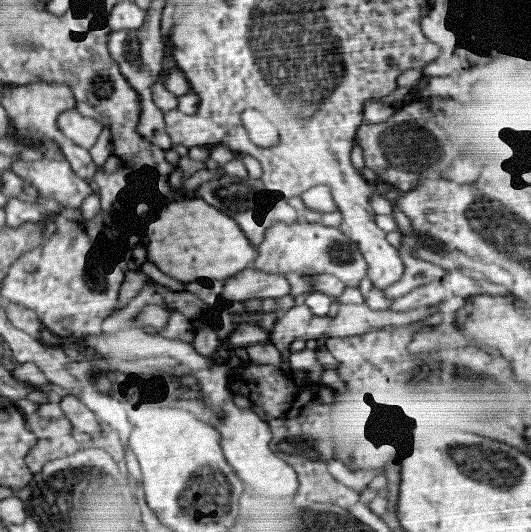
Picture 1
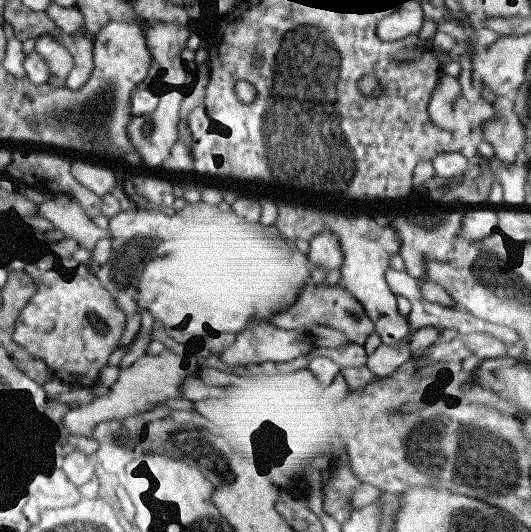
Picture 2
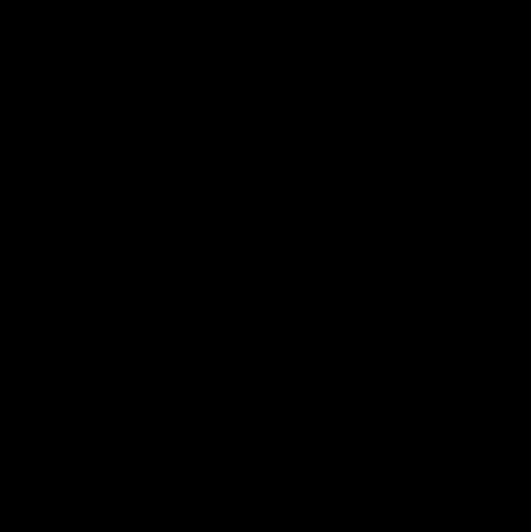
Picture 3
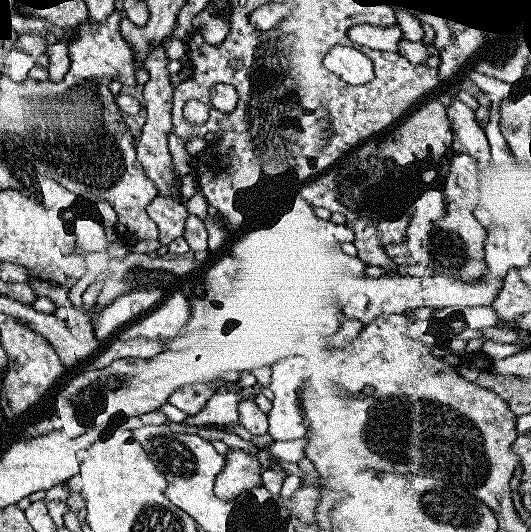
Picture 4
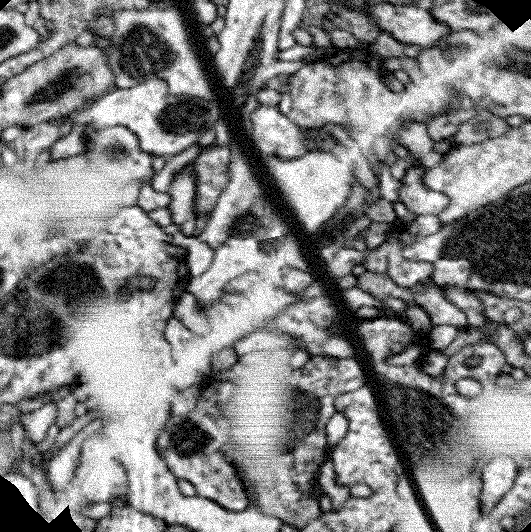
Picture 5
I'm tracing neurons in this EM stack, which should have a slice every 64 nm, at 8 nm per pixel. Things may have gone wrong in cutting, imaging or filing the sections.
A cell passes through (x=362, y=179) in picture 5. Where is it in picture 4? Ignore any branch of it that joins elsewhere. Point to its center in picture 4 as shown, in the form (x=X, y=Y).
(x=91, y=295)

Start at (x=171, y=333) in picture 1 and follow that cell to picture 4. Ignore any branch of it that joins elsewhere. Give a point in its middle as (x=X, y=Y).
(x=190, y=399)

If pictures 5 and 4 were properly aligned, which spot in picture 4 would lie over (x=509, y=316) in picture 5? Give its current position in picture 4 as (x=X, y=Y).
(x=137, y=109)

